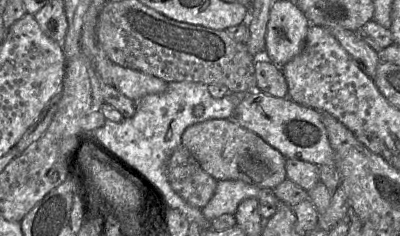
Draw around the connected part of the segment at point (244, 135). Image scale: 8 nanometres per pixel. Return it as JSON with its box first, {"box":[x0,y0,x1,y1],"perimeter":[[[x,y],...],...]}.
{"box":[181,119,286,189],"perimeter":[[[212,119],[188,127],[181,138],[208,174],[219,180],[240,180],[259,189],[275,189],[286,178],[286,158],[254,132],[233,119]]]}

